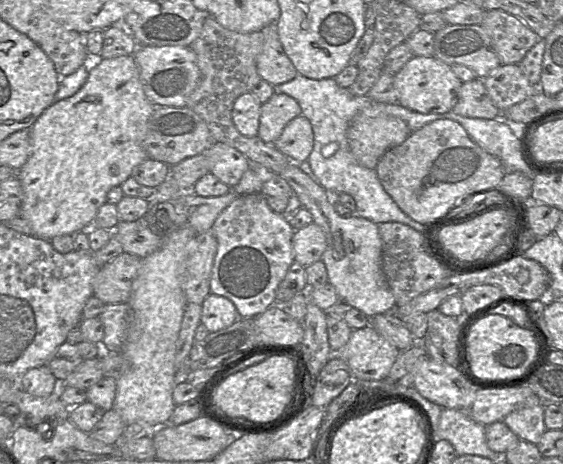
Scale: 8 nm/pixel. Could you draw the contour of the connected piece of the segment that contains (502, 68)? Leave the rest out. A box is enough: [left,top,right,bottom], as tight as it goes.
[483,64,537,113]

